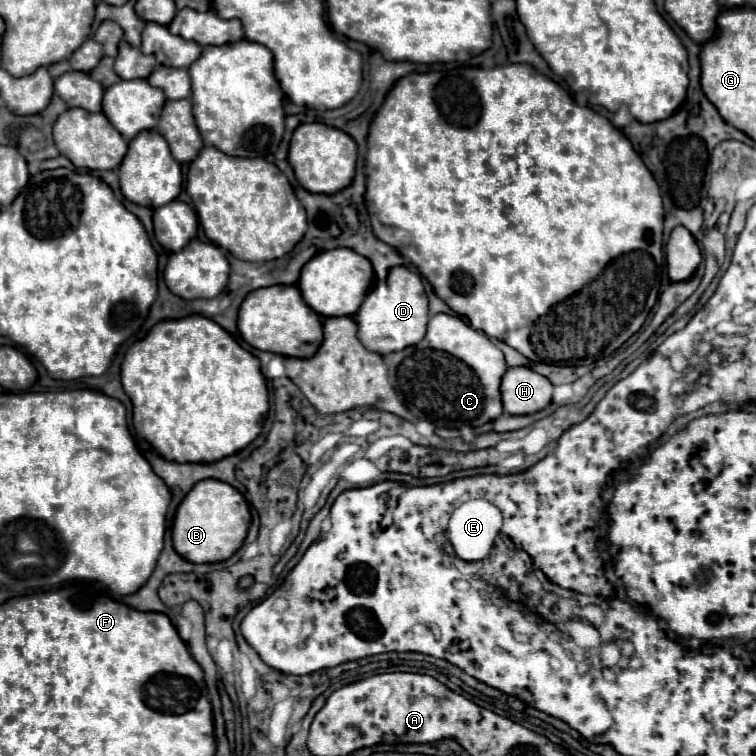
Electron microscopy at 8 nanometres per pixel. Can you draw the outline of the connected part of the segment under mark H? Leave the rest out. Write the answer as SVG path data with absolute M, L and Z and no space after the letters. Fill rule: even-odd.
M510 367L502 377L502 403L510 415L538 413L552 401L554 385L530 367Z

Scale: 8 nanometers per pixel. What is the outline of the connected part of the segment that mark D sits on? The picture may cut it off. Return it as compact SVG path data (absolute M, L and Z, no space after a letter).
M392 267L388 279L379 281L368 292L368 297L360 305L354 319L358 323L358 339L364 343L366 349L380 355L402 351L404 347L420 343L428 323L428 297L422 279L408 267Z

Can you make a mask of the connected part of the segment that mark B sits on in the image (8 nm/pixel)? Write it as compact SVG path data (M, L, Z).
M204 479L178 505L172 541L178 555L192 563L218 563L230 559L242 545L250 527L250 509L244 496L218 479Z

